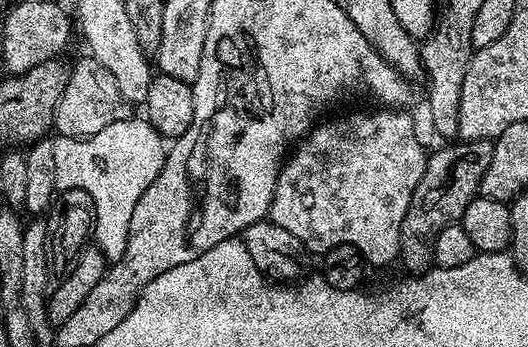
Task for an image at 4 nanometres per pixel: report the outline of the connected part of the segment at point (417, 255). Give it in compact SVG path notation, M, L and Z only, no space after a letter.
M488 138L475 142L459 141L457 144L443 146L446 146L443 150L427 157L420 184L416 184L412 192L412 200L408 204L408 212L404 212L400 228L398 258L414 276L431 269L436 236L444 228L461 223L464 208L468 208L472 199L479 197L484 172L488 172L488 164L492 161L494 143Z

